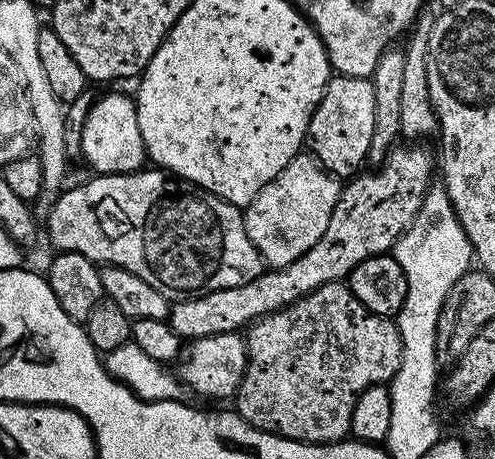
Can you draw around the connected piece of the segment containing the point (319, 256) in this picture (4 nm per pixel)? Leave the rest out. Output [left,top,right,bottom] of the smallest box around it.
[165,145,437,340]

